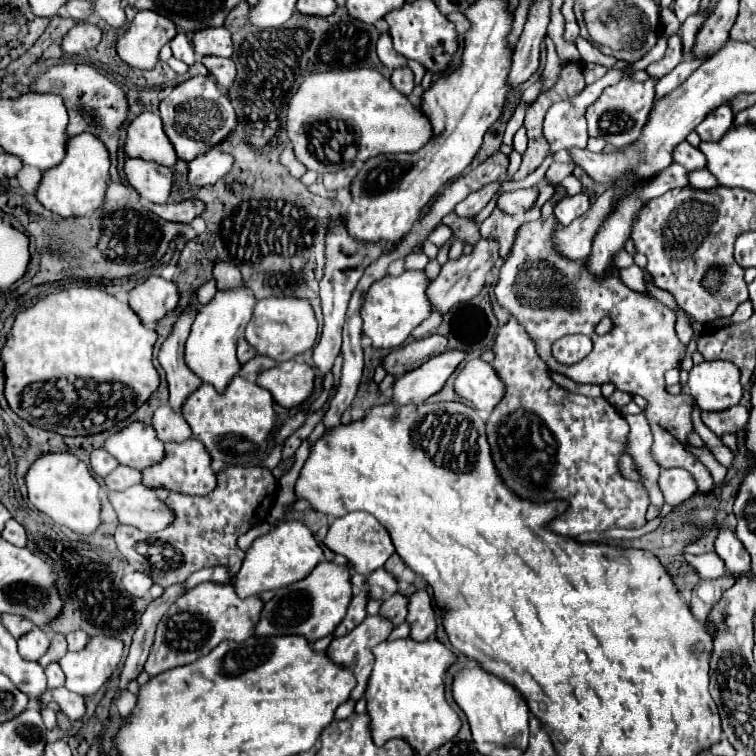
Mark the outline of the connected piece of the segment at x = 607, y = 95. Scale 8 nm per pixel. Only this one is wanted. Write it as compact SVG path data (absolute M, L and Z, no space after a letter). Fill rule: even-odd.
M624 76L618 84L606 88L602 92L602 96L592 106L588 106L588 110L586 110L588 136L590 138L602 138L614 148L630 146L640 136L640 130L646 124L648 114L654 108L654 100L656 100L654 86L656 86L654 80L632 82L632 80L628 80L628 76Z

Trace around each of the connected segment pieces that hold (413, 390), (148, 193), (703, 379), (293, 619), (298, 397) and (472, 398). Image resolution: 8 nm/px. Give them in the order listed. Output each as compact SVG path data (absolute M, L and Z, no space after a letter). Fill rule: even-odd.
M446 350L436 358L430 358L416 370L400 376L394 384L394 404L422 404L430 396L442 390L446 380L466 358L464 350Z
M142 158L124 160L124 176L140 198L156 204L166 204L172 188L172 170L156 162L144 162Z
M728 360L696 364L690 370L688 390L702 410L728 410L742 400L740 370Z
M320 562L304 580L294 582L276 590L274 598L264 604L262 618L256 626L256 636L276 636L276 634L300 634L308 638L308 642L316 642L336 630L336 626L344 620L346 610L352 600L352 582L348 564L336 562Z
M286 360L256 376L256 384L264 386L276 404L294 408L302 404L314 390L314 368L298 360Z
M480 358L470 360L454 380L456 394L476 410L490 412L504 394L504 384L494 368Z

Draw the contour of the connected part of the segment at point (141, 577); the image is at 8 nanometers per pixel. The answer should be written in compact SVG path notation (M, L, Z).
M128 572L128 574L124 574L122 584L124 584L124 588L126 588L132 596L146 596L154 582L152 582L152 578L150 578L148 574L144 574L144 572Z

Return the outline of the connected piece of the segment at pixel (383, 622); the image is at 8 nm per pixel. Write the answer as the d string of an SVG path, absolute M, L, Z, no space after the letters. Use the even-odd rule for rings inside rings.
M368 616L362 624L358 624L350 634L342 638L334 638L332 644L328 646L328 656L344 666L352 666L356 662L356 686L352 690L352 698L358 700L368 684L372 664L374 664L374 654L372 648L386 640L392 632L394 624L386 616Z

